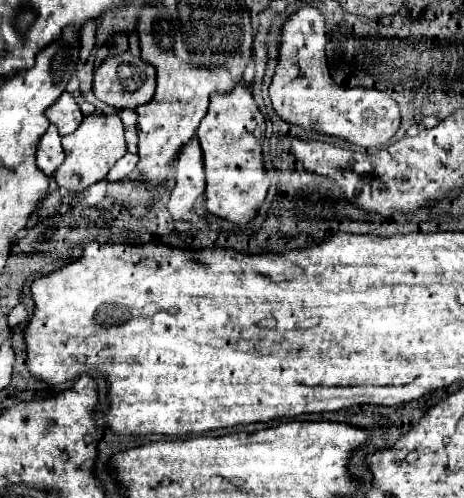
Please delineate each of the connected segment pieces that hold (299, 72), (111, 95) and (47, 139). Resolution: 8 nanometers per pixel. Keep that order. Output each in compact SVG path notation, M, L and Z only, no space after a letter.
M305 5L299 13L291 15L283 25L277 69L269 85L275 113L279 119L299 125L303 131L337 137L365 149L385 147L401 125L399 105L393 97L377 89L337 85L327 67L325 43L323 15L311 5Z
M129 51L123 55L107 57L97 69L93 79L93 93L99 101L117 107L117 109L137 109L143 103L149 103L149 99L155 93L155 67L141 57L133 57Z
M49 125L47 133L41 137L37 147L37 167L45 175L53 175L55 169L63 163L63 147L61 147L61 135L55 127Z

